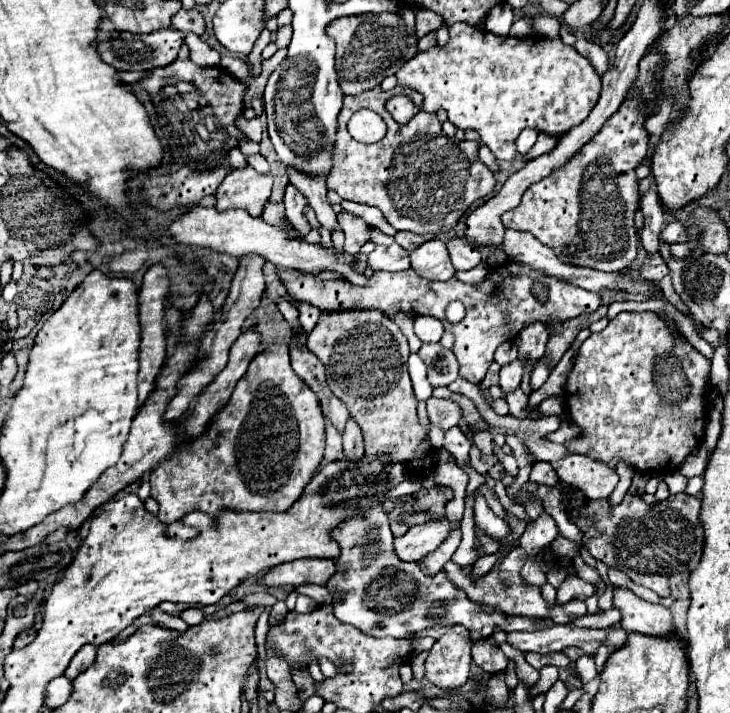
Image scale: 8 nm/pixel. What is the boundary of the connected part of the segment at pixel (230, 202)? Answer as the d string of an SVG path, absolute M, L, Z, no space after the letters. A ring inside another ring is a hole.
M251 166L243 170L233 170L225 176L225 180L217 188L217 210L241 208L245 212L255 212L255 216L263 214L263 204L271 196L273 178L271 174L257 174Z

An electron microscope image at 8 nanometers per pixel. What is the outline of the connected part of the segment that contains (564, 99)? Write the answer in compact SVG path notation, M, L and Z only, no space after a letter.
M465 22L451 24L449 42L445 46L433 46L427 52L419 52L403 64L395 78L399 86L409 86L425 98L423 108L427 112L443 108L447 110L451 124L461 130L475 130L497 160L515 160L515 140L523 128L533 128L549 136L561 136L569 128L581 124L593 110L601 92L601 78L595 74L589 60L575 48L565 46L561 38L495 36Z

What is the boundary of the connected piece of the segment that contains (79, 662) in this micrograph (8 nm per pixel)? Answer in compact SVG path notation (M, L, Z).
M87 644L83 646L83 650L79 650L79 654L75 654L75 658L71 660L71 666L67 666L67 678L75 678L79 676L83 670L87 670L93 662L95 662L95 654L97 654L97 648L93 644Z

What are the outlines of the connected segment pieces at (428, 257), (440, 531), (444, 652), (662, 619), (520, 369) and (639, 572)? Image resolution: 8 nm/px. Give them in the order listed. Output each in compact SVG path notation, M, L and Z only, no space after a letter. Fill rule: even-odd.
M433 238L409 252L411 268L427 280L449 280L455 274L449 252L439 238Z
M447 516L429 520L421 526L411 526L411 530L407 530L405 536L395 538L395 552L405 562L421 560L433 550L437 550L447 540L449 532L451 522L447 520Z
M451 626L425 660L425 678L445 690L459 688L469 678L471 664L471 634L465 626Z
M613 586L613 606L621 612L621 628L641 634L677 632L669 608L635 596L629 588Z
M517 358L505 366L501 366L501 372L499 372L499 386L503 390L503 394L519 388L521 384L521 378L523 378L523 372L525 372L525 366L527 366L527 358Z
M685 492L671 494L667 500L653 504L645 504L639 496L625 494L623 502L615 508L609 506L609 500L601 500L599 504L589 502L573 522L581 528L583 544L595 560L619 568L635 584L641 584L659 596L679 600L689 598L687 574L697 568L703 554L705 532L699 522L699 512L701 500ZM587 512L595 516L595 526L583 522Z

